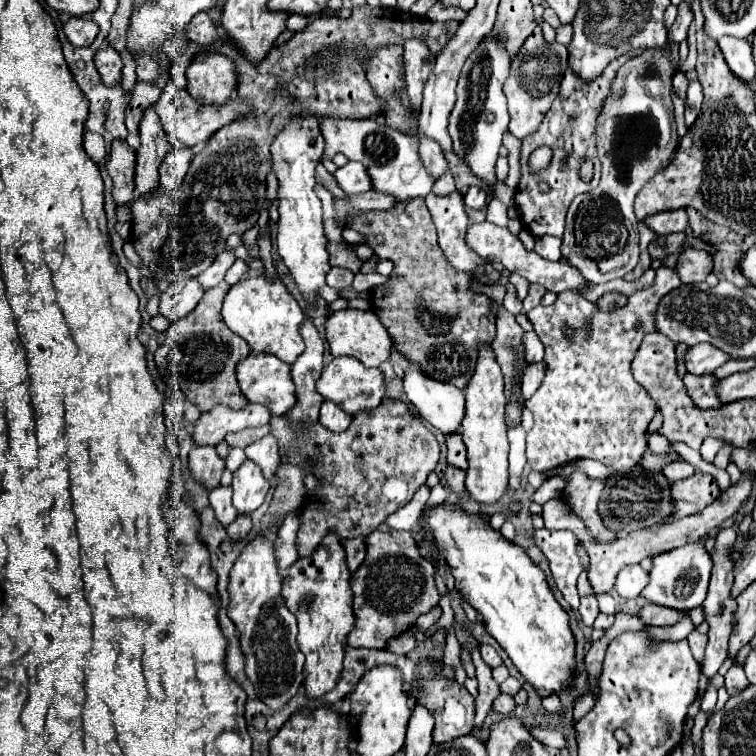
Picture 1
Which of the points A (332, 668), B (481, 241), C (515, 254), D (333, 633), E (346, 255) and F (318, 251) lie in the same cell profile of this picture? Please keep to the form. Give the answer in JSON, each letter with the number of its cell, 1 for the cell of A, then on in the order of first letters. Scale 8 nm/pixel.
{"A":1,"B":2,"C":2,"D":1,"E":3,"F":4}

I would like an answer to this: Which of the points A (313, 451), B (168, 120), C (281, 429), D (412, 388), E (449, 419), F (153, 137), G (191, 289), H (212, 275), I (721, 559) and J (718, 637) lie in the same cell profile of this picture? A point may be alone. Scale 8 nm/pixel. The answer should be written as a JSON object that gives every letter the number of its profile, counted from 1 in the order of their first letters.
{"A":1,"B":2,"C":1,"D":3,"E":3,"F":4,"G":5,"H":6,"I":7,"J":7}

